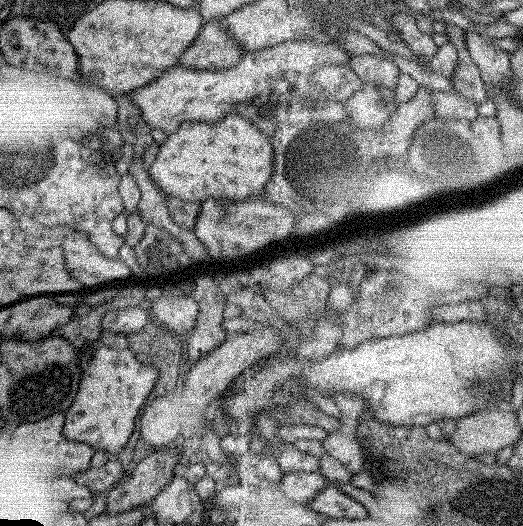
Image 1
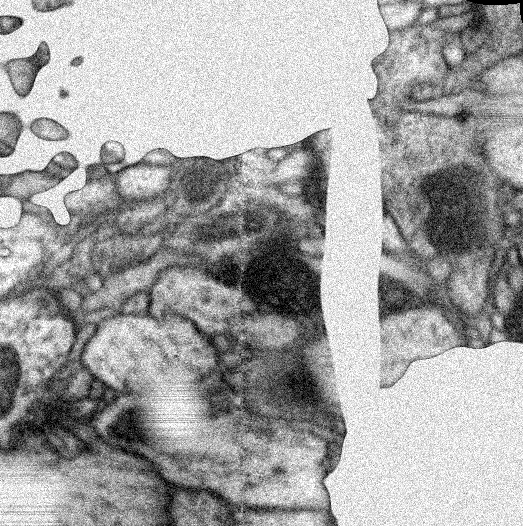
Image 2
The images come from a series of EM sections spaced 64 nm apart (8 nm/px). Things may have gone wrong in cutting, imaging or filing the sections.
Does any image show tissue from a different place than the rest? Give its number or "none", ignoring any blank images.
none

